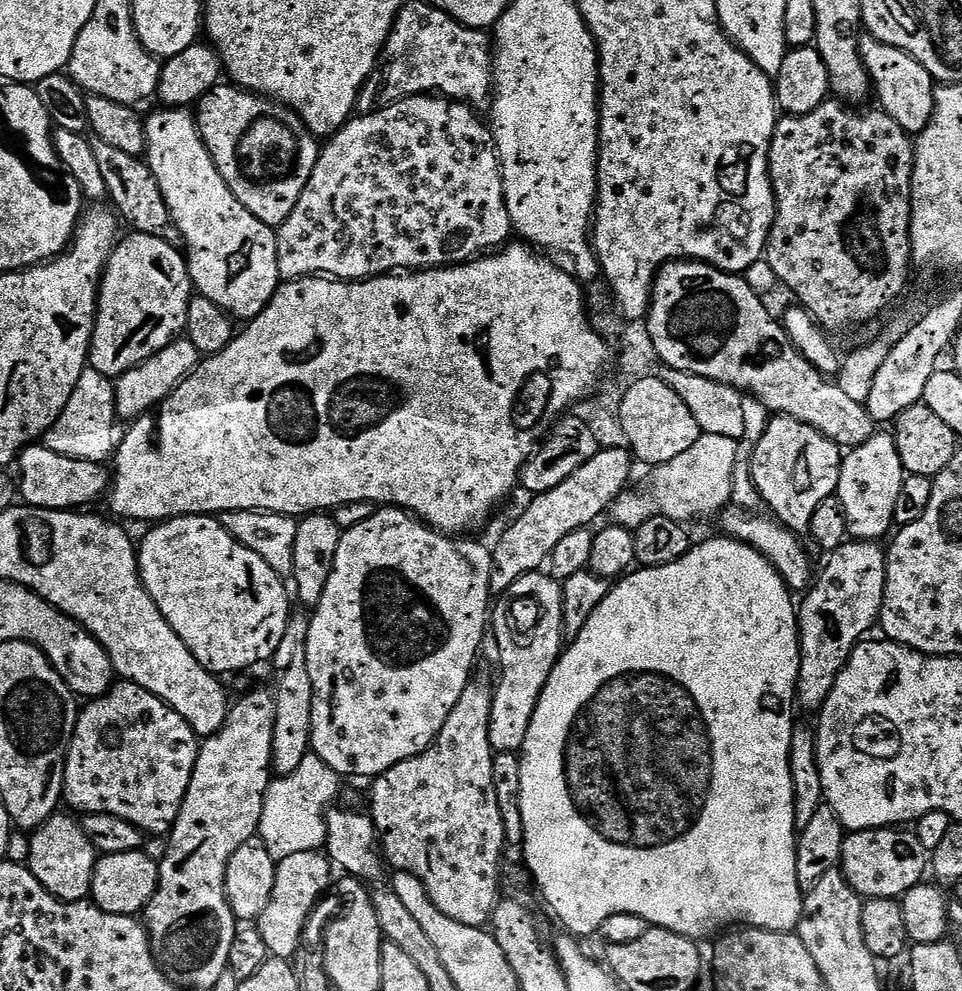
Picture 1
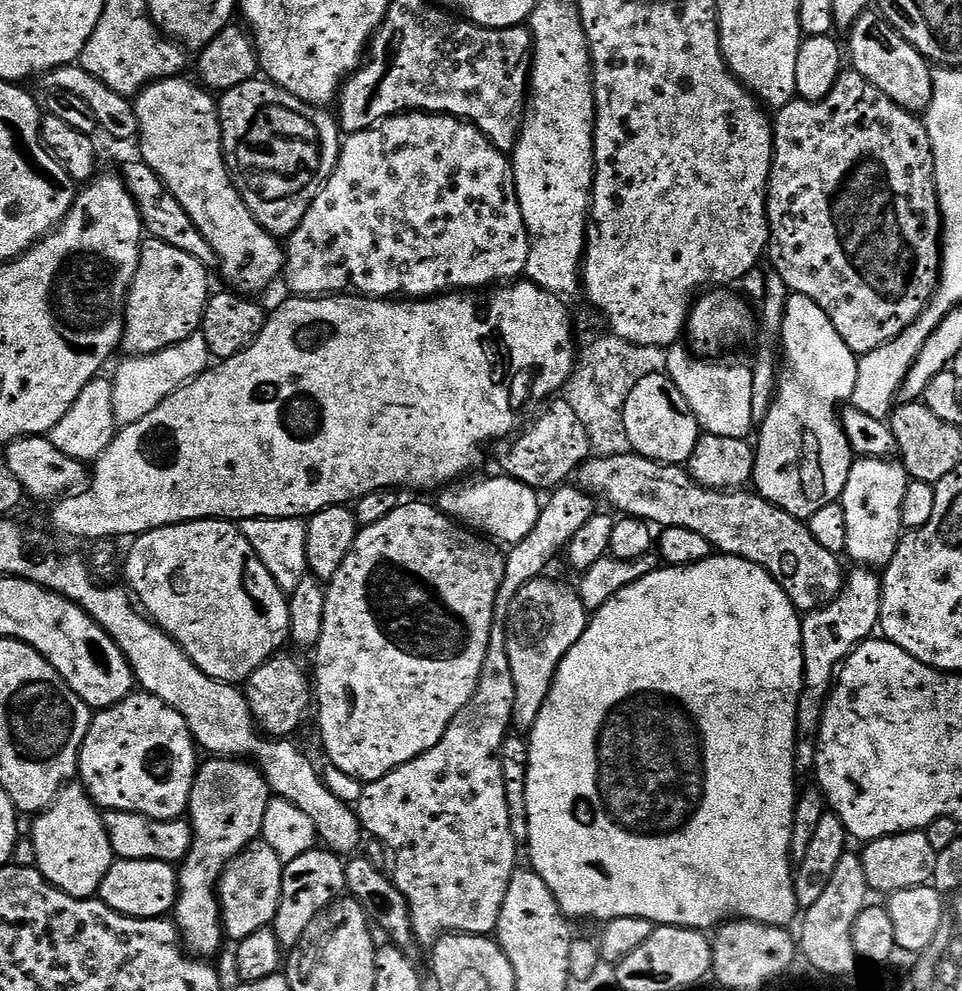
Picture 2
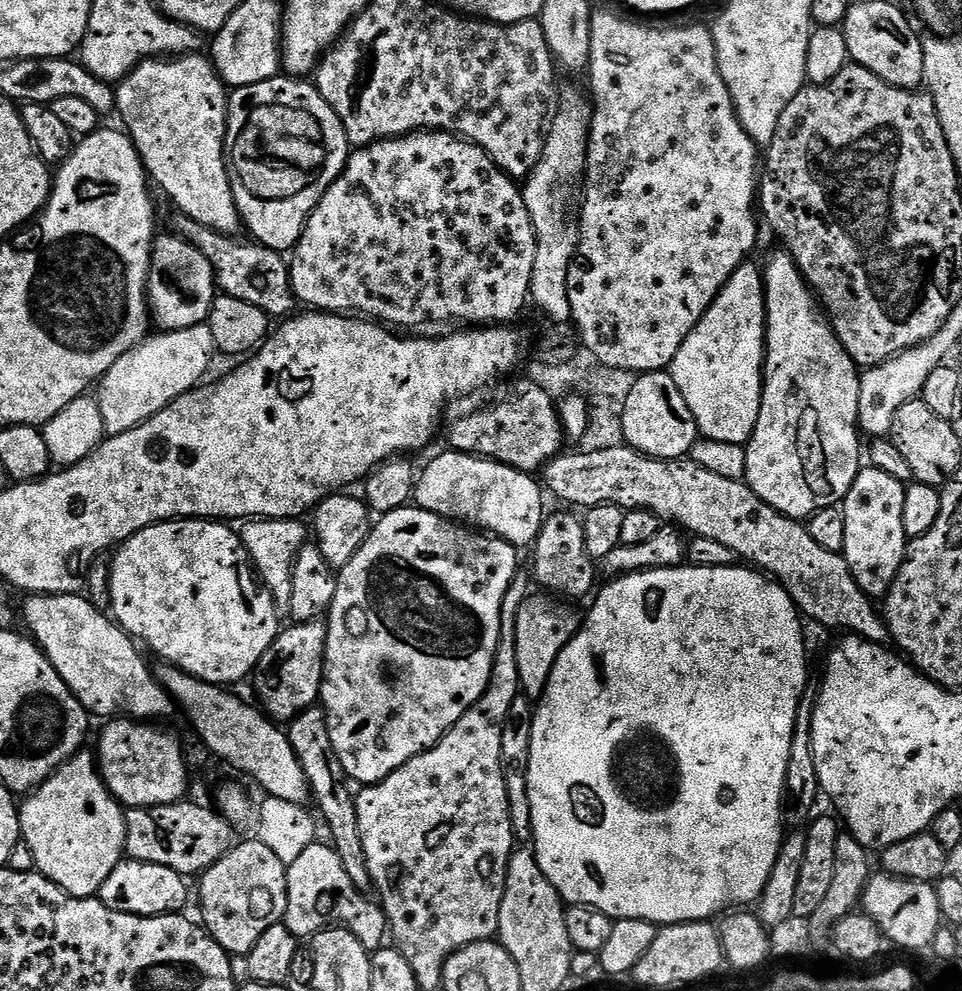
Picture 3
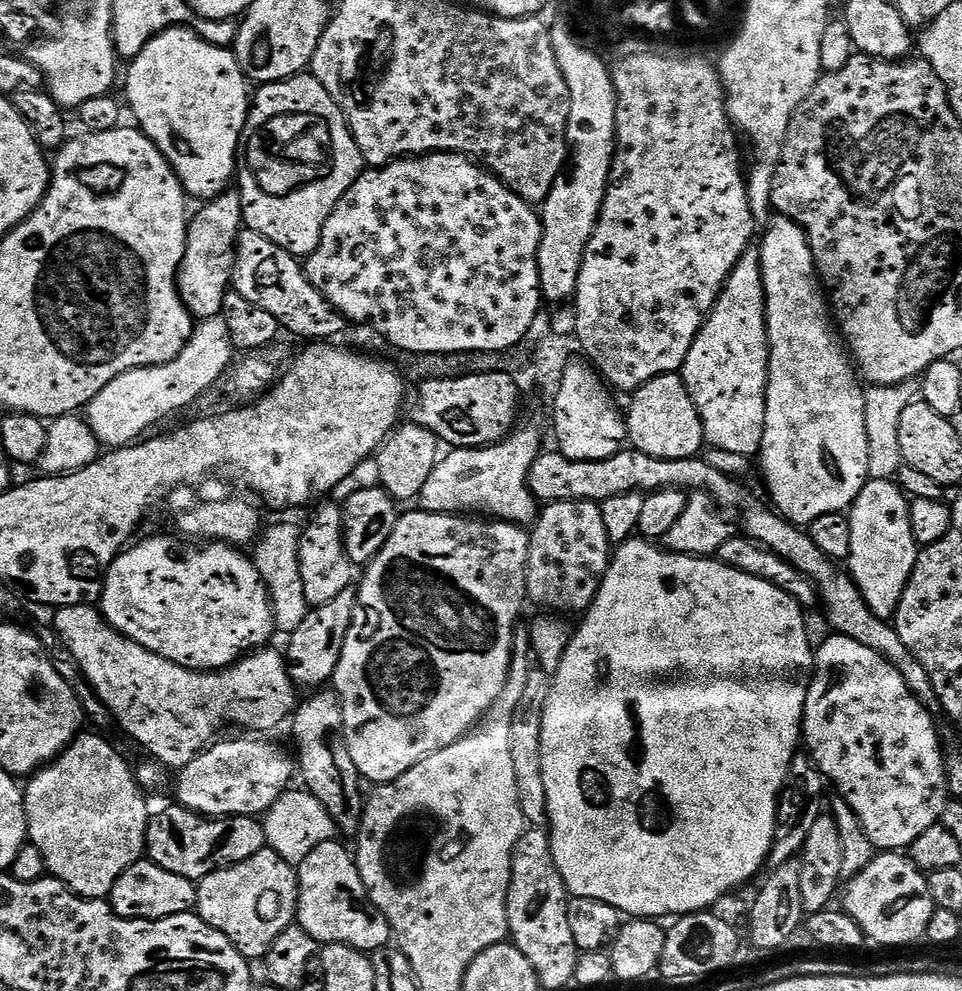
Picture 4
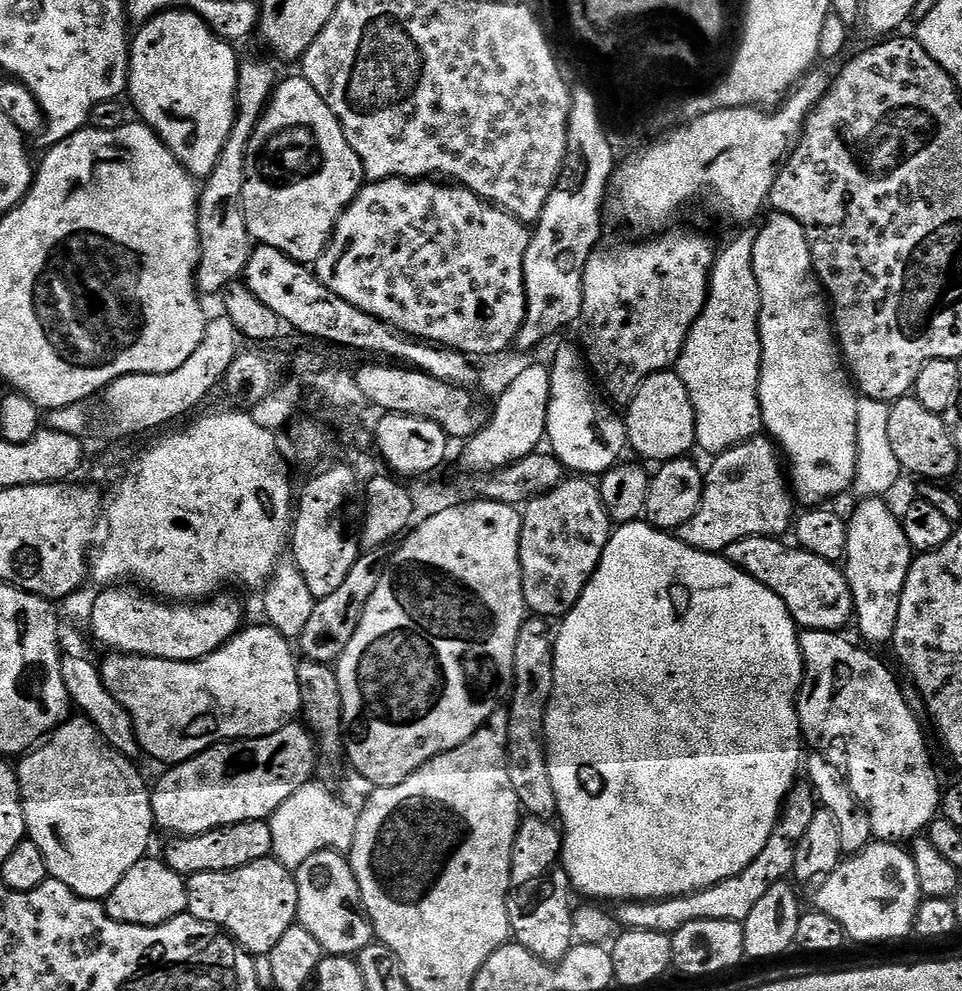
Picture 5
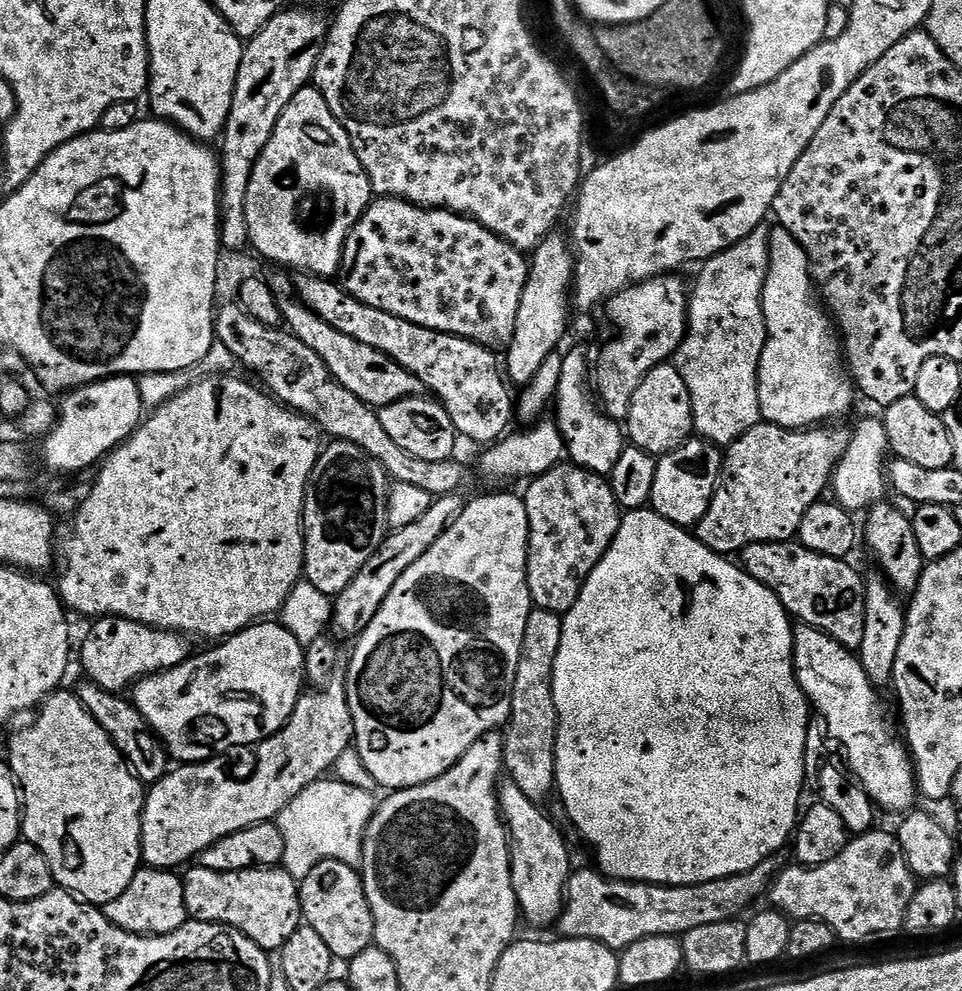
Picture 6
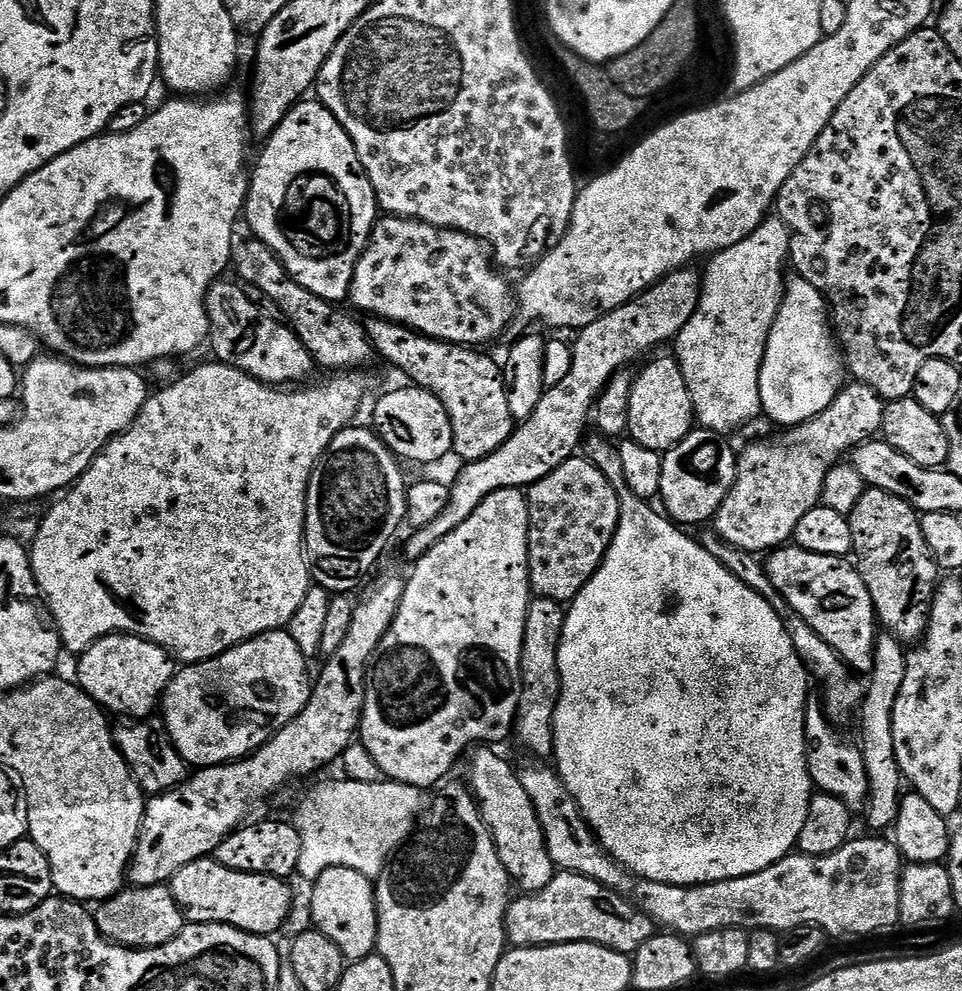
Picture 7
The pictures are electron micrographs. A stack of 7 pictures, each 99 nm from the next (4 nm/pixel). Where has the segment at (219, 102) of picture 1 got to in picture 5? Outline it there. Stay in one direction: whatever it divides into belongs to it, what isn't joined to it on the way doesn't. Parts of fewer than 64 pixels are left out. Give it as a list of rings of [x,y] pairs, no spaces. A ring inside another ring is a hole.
[[[296,74],[296,76],[290,77],[289,80],[281,79],[277,83],[276,90],[273,92],[267,108],[264,109],[262,118],[250,138],[250,146],[248,147],[246,186],[244,187],[244,217],[253,241],[257,245],[265,244],[270,246],[274,250],[286,254],[291,260],[297,260],[298,263],[305,266],[315,265],[316,260],[327,250],[328,243],[332,240],[332,231],[336,228],[338,218],[350,207],[352,199],[360,192],[365,183],[366,177],[362,162],[358,158],[358,154],[354,154],[350,142],[346,142],[346,134],[342,130],[342,126],[338,122],[334,110],[330,110],[330,106],[326,106],[322,94],[318,94],[318,90],[314,90],[314,86],[310,86],[310,82],[304,79],[303,75]]]

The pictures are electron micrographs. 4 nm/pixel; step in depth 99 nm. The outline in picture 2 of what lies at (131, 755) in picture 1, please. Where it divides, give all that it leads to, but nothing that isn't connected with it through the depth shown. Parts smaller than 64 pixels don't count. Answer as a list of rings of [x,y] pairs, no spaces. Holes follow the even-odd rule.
[[[136,690],[122,702],[101,708],[93,715],[80,747],[78,780],[88,792],[88,797],[101,809],[109,812],[126,810],[159,820],[179,820],[187,813],[190,794],[196,781],[196,752],[198,753],[198,745],[192,739],[190,726],[186,726],[186,718],[162,702],[162,698]]]

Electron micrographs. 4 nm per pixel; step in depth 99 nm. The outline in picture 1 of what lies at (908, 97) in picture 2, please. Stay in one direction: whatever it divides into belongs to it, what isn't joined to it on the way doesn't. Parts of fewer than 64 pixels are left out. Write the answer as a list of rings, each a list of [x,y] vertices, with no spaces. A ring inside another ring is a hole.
[[[870,35],[860,38],[860,57],[872,80],[875,99],[880,99],[879,107],[898,126],[902,126],[909,134],[919,134],[932,121],[936,113],[936,90],[932,75],[910,54],[898,50],[889,44],[878,42]]]

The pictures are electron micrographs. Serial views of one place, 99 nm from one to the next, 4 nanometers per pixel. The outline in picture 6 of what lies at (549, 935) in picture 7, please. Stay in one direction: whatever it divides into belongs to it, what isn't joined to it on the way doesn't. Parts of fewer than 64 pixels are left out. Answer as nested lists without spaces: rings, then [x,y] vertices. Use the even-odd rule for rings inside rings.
[[[783,855],[771,856],[758,866],[726,880],[701,884],[637,884],[631,880],[614,880],[599,871],[573,871],[564,890],[564,909],[558,921],[559,935],[570,940],[593,940],[619,954],[624,949],[651,936],[682,938],[698,926],[735,920],[760,895],[771,889],[785,867]]]

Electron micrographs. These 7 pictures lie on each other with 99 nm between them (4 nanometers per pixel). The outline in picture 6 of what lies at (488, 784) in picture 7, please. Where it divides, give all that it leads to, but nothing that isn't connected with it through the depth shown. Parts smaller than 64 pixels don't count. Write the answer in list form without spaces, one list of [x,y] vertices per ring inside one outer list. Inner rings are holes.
[[[505,779],[499,785],[496,793],[500,803],[500,816],[504,820],[504,827],[508,830],[508,842],[512,849],[512,881],[514,882],[514,894],[516,895],[516,907],[532,924],[544,928],[547,924],[555,925],[560,918],[560,912],[564,909],[564,890],[568,886],[568,878],[574,871],[572,860],[568,857],[568,846],[560,834],[559,828],[551,818],[543,811],[541,805],[534,803],[514,782]]]

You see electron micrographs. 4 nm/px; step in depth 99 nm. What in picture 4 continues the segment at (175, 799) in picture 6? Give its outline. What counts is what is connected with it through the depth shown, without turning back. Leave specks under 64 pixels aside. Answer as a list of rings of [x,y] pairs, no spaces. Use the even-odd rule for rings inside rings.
[[[248,738],[252,740],[224,740],[213,743],[211,746],[204,749],[196,755],[193,760],[188,763],[184,768],[179,769],[178,775],[180,776],[176,780],[176,796],[178,799],[179,807],[188,808],[191,812],[197,812],[199,816],[210,816],[213,818],[219,818],[221,816],[255,816],[257,818],[263,817],[264,813],[269,808],[274,806],[274,802],[278,802],[278,798],[283,792],[289,791],[291,780],[294,780],[294,760],[291,755],[288,756],[279,748],[276,744],[271,744],[268,738]]]

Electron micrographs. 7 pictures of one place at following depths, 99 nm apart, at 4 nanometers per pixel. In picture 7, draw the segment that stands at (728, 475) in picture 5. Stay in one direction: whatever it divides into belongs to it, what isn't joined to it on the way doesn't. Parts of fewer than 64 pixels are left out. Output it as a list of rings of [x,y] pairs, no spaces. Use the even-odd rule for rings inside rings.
[[[848,382],[836,395],[834,402],[826,406],[826,410],[822,410],[804,424],[795,425],[789,431],[792,433],[788,439],[776,440],[773,444],[756,442],[760,444],[752,444],[745,452],[741,451],[736,461],[734,486],[714,517],[716,535],[725,543],[753,554],[767,554],[785,547],[795,537],[798,522],[802,522],[804,515],[821,503],[828,471],[841,463],[842,458],[847,457],[852,449],[873,439],[883,429],[885,403],[870,386]]]

